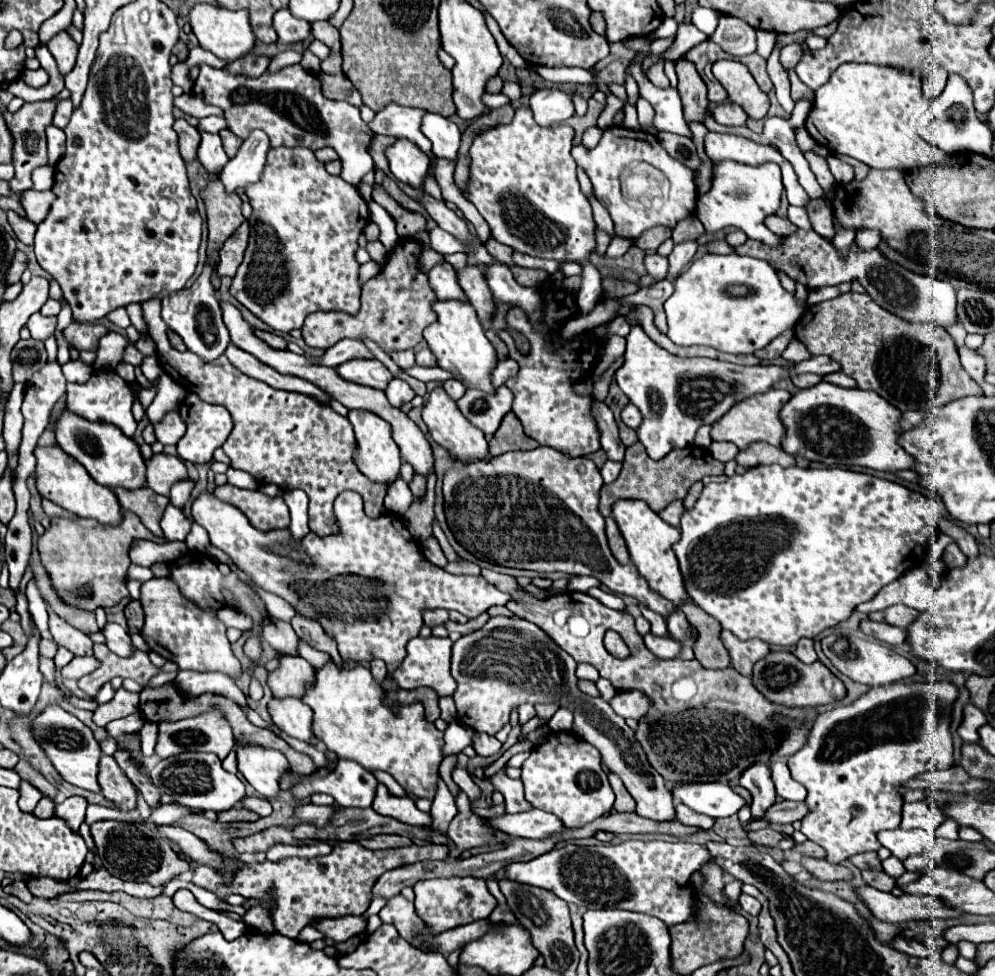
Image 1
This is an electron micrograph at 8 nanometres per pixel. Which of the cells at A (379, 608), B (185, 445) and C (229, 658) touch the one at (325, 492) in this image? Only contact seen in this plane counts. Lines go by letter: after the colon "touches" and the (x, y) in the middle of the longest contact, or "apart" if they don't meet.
A: touches (335, 517)
B: touches (217, 404)
C: apart

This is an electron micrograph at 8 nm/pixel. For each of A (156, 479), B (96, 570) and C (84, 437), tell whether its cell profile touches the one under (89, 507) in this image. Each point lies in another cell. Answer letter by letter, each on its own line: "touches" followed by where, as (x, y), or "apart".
A: apart
B: touches (103, 523)
C: touches (84, 467)

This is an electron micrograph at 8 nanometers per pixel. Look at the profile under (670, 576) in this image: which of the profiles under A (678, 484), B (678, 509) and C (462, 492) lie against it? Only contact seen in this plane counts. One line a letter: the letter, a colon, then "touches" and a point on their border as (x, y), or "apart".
A: touches (634, 498)
B: touches (666, 522)
C: touches (649, 587)

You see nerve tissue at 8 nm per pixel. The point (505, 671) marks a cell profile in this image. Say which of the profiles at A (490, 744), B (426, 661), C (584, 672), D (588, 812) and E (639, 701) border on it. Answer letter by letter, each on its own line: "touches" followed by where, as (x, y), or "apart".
A: touches (485, 733)
B: touches (450, 670)
C: touches (575, 672)
D: touches (588, 743)
E: touches (616, 712)

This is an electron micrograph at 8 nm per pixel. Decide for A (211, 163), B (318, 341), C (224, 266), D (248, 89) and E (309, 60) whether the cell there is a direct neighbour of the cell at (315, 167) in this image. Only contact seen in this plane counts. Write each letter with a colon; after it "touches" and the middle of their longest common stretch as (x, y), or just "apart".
A: apart
B: touches (336, 310)
C: touches (245, 249)
D: touches (294, 147)
E: apart

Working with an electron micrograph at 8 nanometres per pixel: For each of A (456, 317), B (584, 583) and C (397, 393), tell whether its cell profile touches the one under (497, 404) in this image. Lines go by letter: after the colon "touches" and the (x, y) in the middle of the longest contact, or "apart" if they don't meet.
A: touches (482, 390)
B: apart
C: apart

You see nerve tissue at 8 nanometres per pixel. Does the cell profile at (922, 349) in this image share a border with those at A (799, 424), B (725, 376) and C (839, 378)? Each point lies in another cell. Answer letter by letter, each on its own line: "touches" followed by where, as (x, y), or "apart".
A: touches (881, 397)
B: touches (829, 357)
C: touches (850, 377)

